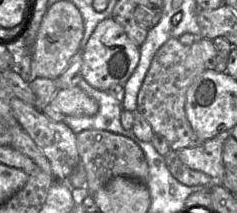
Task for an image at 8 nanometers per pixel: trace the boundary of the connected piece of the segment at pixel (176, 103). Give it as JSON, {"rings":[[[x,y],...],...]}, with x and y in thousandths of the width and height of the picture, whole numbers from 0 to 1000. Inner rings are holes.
{"rings":[[[717,178],[654,249],[578,451],[578,521],[637,587],[654,629],[688,638],[722,704],[755,709],[861,667],[810,606],[781,531],[785,441],[810,390],[869,329],[835,188],[776,211]]]}

